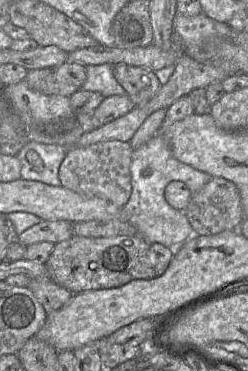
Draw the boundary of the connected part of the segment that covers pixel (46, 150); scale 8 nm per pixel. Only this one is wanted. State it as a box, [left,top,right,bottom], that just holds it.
[17,142,67,187]

